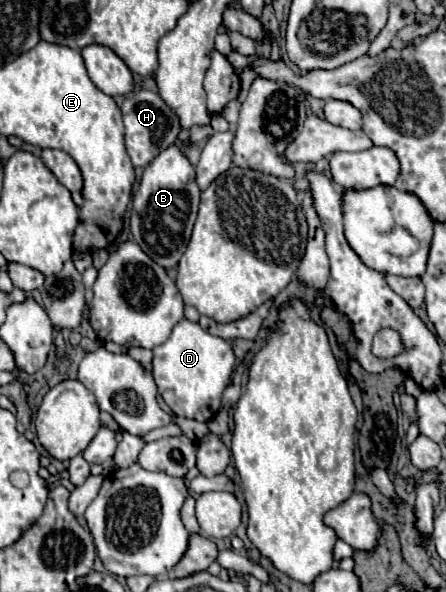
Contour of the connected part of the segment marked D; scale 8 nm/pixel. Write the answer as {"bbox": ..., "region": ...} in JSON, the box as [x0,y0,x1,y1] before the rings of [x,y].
{"bbox":[152,319,236,421],"region":[[[182,319],[172,329],[172,335],[152,351],[152,375],[160,395],[170,405],[170,409],[186,419],[210,421],[220,409],[222,393],[228,387],[234,371],[236,359],[232,353],[232,345],[220,337],[206,333],[198,323]]]}

